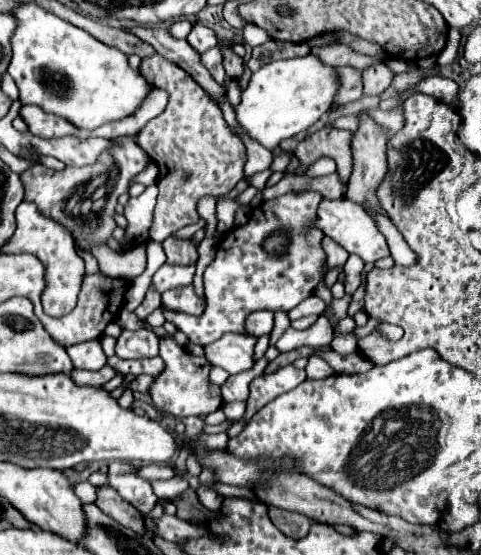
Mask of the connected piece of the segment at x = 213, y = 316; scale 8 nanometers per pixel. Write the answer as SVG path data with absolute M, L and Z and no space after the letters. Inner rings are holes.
M306 191L306 193L288 193L288 195L280 195L276 199L270 201L262 201L258 207L252 209L252 215L248 219L246 225L234 227L232 231L224 233L224 241L218 243L216 249L216 257L214 261L206 267L203 274L203 285L206 301L206 313L200 315L198 319L194 319L192 315L184 315L184 313L172 313L166 311L166 319L172 321L180 331L184 331L190 339L190 343L196 345L208 345L216 339L220 339L224 333L232 331L232 333L244 333L244 319L248 313L258 311L262 307L270 307L272 311L290 311L294 309L302 299L310 297L320 281L320 271L322 271L322 263L326 259L326 253L320 247L320 241L324 237L324 233L318 227L312 227L312 221L316 219L316 209L318 203L322 201L322 195L316 191ZM278 227L284 227L284 231L290 237L290 245L284 257L270 257L264 249L262 249L262 241Z

